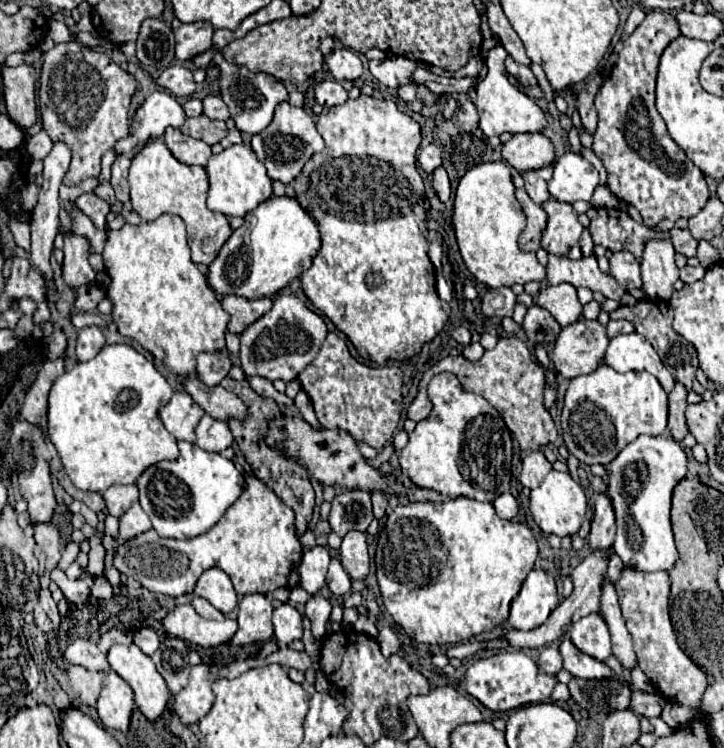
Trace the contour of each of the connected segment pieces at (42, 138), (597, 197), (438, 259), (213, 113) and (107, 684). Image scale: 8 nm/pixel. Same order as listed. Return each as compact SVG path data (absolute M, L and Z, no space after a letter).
M40 130L38 134L26 138L26 152L34 160L44 160L50 150L52 150L52 140L50 140L50 136L44 130Z
M598 186L590 202L592 206L618 206L618 200L612 196L612 192L606 186Z
M431 241L428 256L432 262L436 273L442 272L442 257L444 255L442 245L437 241Z
M210 94L210 96L206 96L202 100L202 104L204 104L204 114L208 118L214 118L214 120L228 120L230 118L228 108L226 108L226 104L224 104L224 100L220 96Z
M108 672L96 708L106 728L126 732L130 724L130 714L134 710L132 688L116 672Z

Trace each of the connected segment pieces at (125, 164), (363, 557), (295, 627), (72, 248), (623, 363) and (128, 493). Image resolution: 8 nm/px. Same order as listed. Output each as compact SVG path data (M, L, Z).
M120 154L116 160L114 160L114 166L112 166L112 188L116 192L116 198L128 208L130 206L130 196L128 196L128 168L130 168L130 154Z
M352 530L342 538L340 562L352 580L362 580L368 574L370 556L368 556L366 536L362 532Z
M282 604L272 616L274 636L280 646L288 646L292 640L302 638L302 616L292 604Z
M64 234L64 282L72 288L88 284L94 280L94 270L88 264L88 240L80 234Z
M638 332L620 334L620 336L612 338L606 348L604 362L618 372L646 370L660 380L660 384L666 392L670 392L674 388L672 374L664 368L660 356L652 348L652 344Z
M130 484L130 486L110 486L104 494L104 500L106 500L106 510L108 514L112 516L122 516L132 502L138 500L138 488L136 484Z

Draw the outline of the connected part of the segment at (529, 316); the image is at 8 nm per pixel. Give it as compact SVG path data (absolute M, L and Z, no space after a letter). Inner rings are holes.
M536 304L528 308L522 328L534 344L552 344L560 334L560 324L552 318L552 314Z

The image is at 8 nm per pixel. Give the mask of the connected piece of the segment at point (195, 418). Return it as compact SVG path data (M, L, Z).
M174 392L170 402L160 408L160 418L168 432L176 436L176 440L196 442L194 428L204 416L204 410L186 394L186 392Z

